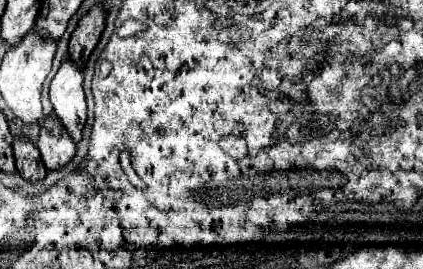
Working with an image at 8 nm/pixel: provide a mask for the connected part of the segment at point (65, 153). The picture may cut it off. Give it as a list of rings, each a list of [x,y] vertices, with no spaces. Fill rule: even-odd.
[[[56,116],[44,118],[44,122],[40,124],[40,138],[36,146],[48,170],[64,166],[66,162],[70,162],[70,158],[76,152],[76,144],[72,136]]]

